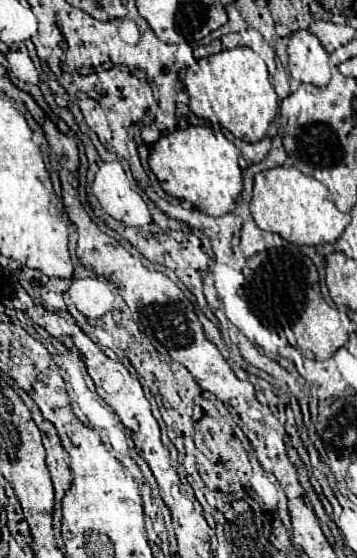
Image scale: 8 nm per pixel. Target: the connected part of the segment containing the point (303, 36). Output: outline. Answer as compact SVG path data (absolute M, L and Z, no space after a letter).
M297 31L289 39L289 73L299 83L323 87L331 79L331 61L319 39L309 31Z

